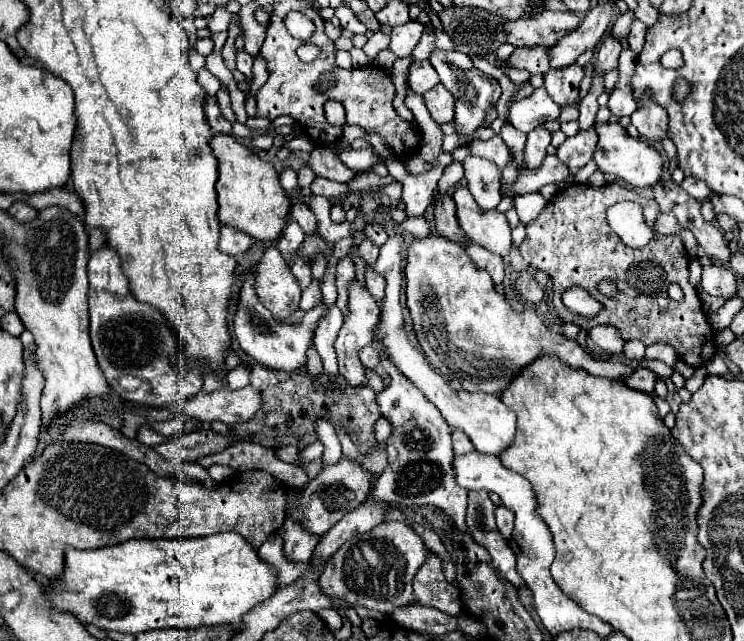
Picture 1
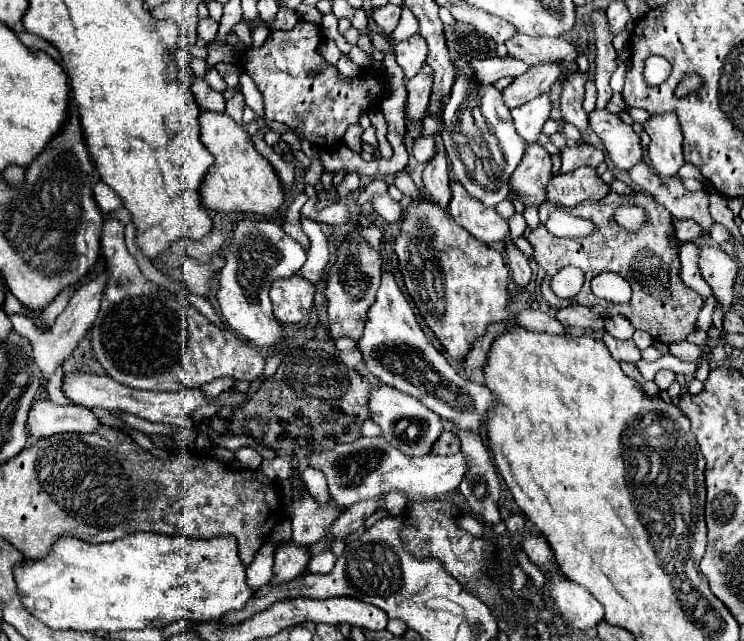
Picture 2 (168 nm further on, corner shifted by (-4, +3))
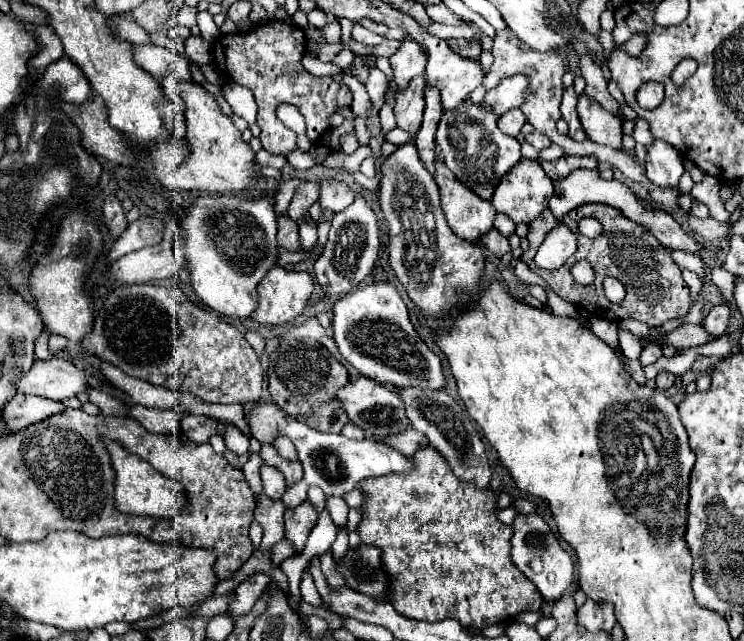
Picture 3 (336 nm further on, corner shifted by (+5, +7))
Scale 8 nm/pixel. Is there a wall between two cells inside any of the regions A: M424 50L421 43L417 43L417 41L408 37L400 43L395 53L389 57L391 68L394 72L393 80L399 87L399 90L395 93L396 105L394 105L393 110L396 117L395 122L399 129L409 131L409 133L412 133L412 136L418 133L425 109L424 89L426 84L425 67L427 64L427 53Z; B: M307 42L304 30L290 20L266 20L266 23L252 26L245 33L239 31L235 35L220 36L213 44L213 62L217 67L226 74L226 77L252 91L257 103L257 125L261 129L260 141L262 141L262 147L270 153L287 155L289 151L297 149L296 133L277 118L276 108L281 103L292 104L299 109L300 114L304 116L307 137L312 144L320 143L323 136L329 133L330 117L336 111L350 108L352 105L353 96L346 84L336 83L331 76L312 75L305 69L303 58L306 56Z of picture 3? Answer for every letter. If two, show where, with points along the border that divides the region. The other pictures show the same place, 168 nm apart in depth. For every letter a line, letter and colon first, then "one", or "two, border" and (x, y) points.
A: two, border (424, 76), (414, 76), (404, 88), (399, 89)
B: one

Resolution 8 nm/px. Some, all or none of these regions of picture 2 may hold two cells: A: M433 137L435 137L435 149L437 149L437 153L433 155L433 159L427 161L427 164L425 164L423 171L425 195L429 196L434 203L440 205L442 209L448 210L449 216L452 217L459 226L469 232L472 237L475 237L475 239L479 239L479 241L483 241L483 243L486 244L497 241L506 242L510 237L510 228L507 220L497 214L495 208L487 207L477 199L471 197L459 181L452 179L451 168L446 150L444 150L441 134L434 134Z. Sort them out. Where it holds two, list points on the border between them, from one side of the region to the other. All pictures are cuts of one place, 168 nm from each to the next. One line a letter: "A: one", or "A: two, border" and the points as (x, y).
A: two, border (451, 178), (449, 182), (450, 198), (447, 205), (448, 209)

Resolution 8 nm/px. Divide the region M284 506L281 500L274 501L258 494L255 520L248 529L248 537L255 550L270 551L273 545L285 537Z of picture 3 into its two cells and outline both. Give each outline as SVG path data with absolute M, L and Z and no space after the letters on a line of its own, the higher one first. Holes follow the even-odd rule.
M258 494L254 519L264 529L260 550L270 551L273 545L285 537L284 506L281 500L274 501L268 496Z
M256 519L250 524L250 527L249 527L249 531L248 531L248 537L249 539L251 540L252 542L252 546L253 548L256 550L256 549L259 549L259 545L260 543L262 542L262 537L263 537L263 530L262 525L260 525L260 523L258 523L256 521Z

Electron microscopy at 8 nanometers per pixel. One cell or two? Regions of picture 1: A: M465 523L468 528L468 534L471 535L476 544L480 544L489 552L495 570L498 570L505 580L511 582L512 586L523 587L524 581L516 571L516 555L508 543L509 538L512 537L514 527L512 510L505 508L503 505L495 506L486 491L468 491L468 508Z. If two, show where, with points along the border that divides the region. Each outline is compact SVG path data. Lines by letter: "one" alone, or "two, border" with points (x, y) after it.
A: two, border (495, 506), (493, 515), (496, 528), (507, 541)

